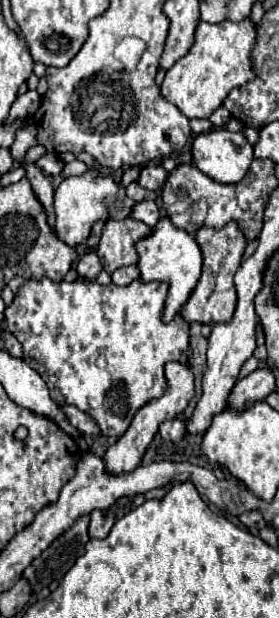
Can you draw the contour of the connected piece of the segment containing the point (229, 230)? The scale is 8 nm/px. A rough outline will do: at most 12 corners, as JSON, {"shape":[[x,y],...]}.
{"shape":[[236,222],[200,228],[204,264],[180,316],[228,322],[246,238]]}

